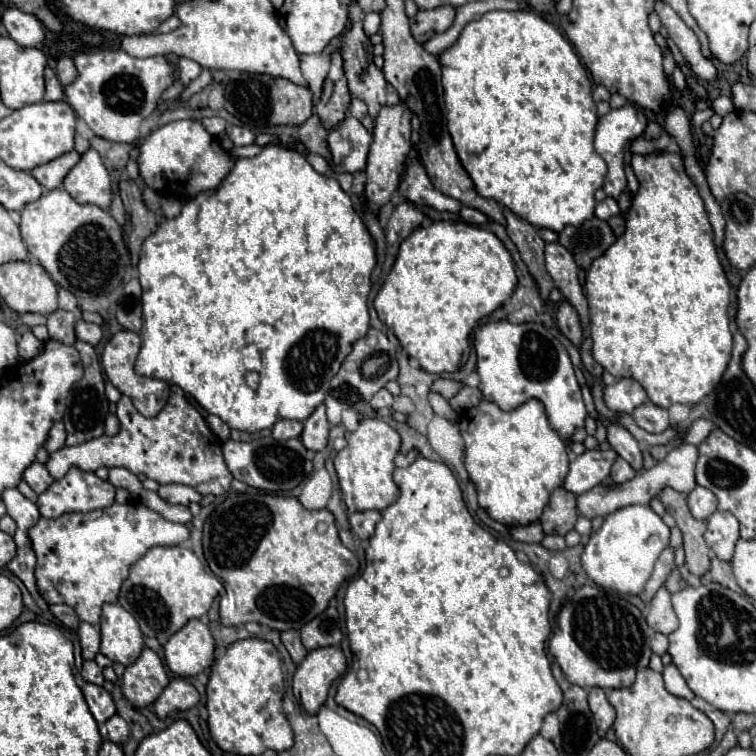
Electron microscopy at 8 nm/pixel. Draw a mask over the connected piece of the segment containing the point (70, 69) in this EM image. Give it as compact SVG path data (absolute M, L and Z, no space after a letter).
M63 56L57 60L57 78L63 86L67 86L67 82L71 82L71 78L75 78L75 66L71 62L71 56Z

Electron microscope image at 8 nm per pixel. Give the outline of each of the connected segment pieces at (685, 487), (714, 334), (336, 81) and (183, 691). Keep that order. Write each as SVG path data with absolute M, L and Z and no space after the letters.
M683 442L681 446L675 446L665 460L657 462L651 470L645 470L641 474L637 474L633 480L627 480L623 484L599 484L593 490L581 494L577 498L577 510L581 516L585 518L595 518L595 516L607 516L619 508L631 506L631 504L649 504L655 496L659 496L659 492L663 488L673 488L677 492L689 494L697 484L695 484L695 464L697 464L697 446Z
M653 152L649 156L633 156L631 166L641 182L641 188L637 190L631 208L627 212L627 228L621 238L615 240L615 244L599 256L589 272L587 272L587 282L585 282L585 296L589 302L589 317L591 339L593 340L592 354L596 362L599 362L609 374L615 378L635 378L647 392L649 400L659 406L659 408L669 408L671 404L699 404L721 380L729 360L731 360L731 348L733 348L733 336L729 330L729 302L731 302L731 286L727 282L725 270L719 262L715 244L713 244L713 230L707 220L707 212L703 206L703 200L691 182L691 178L685 174L683 168L683 158L673 152Z
M339 54L331 56L331 70L327 84L333 84L333 92L327 102L319 102L315 106L315 112L319 114L323 126L327 130L333 130L335 126L339 126L339 122L343 122L351 104L351 94L347 90L347 80L343 74L343 60L339 58Z
M175 678L169 682L169 686L163 690L163 694L155 702L155 714L163 720L167 714L175 710L189 710L197 706L199 702L199 692L195 690L193 684L189 684L183 678Z

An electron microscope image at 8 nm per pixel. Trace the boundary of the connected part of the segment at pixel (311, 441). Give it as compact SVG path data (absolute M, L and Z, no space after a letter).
M321 404L305 420L305 430L303 430L301 442L307 446L307 450L319 452L327 446L327 436L329 436L329 422L327 422L327 416L325 416L325 404Z

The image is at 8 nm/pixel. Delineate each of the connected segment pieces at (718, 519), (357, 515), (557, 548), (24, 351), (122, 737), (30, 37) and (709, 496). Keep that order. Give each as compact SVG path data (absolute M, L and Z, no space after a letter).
M715 512L707 520L705 542L719 560L729 562L733 558L737 540L739 540L739 522L731 512Z
M367 510L367 512L353 512L349 516L349 524L351 530L361 538L361 540L369 540L371 534L375 532L375 526L381 518L381 512L377 510Z
M545 536L541 540L541 546L545 546L547 550L551 552L563 552L567 546L565 546L565 540L561 536Z
M27 330L25 334L23 334L23 338L21 338L21 342L19 342L19 358L21 360L31 360L31 358L35 358L41 350L43 350L43 342L39 342L35 336L33 336L33 332L31 330Z
M111 716L105 724L103 724L105 730L99 730L103 740L109 740L109 742L115 742L115 744L125 744L127 742L127 736L129 736L129 724L119 716Z
M9 6L3 10L1 20L3 20L9 36L19 46L31 46L31 48L39 48L39 50L45 46L43 24L35 16L25 14L25 12L17 10L15 6Z
M697 486L687 496L687 502L689 502L689 510L691 510L693 518L697 518L697 520L707 520L717 510L715 494L703 486Z

